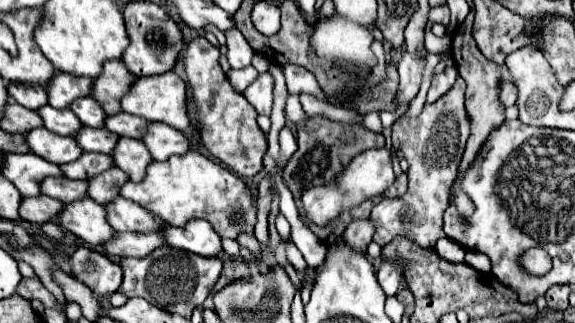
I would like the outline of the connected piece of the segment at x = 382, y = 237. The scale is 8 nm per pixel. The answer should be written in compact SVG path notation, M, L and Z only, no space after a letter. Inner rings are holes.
M454 85L446 95L442 95L434 103L426 103L418 117L398 117L392 125L392 141L400 147L402 157L410 163L408 169L408 191L402 197L384 197L372 209L372 221L376 223L374 241L384 247L394 237L406 231L408 239L416 239L420 247L432 249L440 237L444 237L443 215L448 207L448 189L452 187L458 165L462 161L462 153L466 149L466 141L470 135L470 117L464 109L464 89L466 85ZM404 207L412 207L416 211L416 219L412 219L412 227L404 227L400 223L400 211Z

